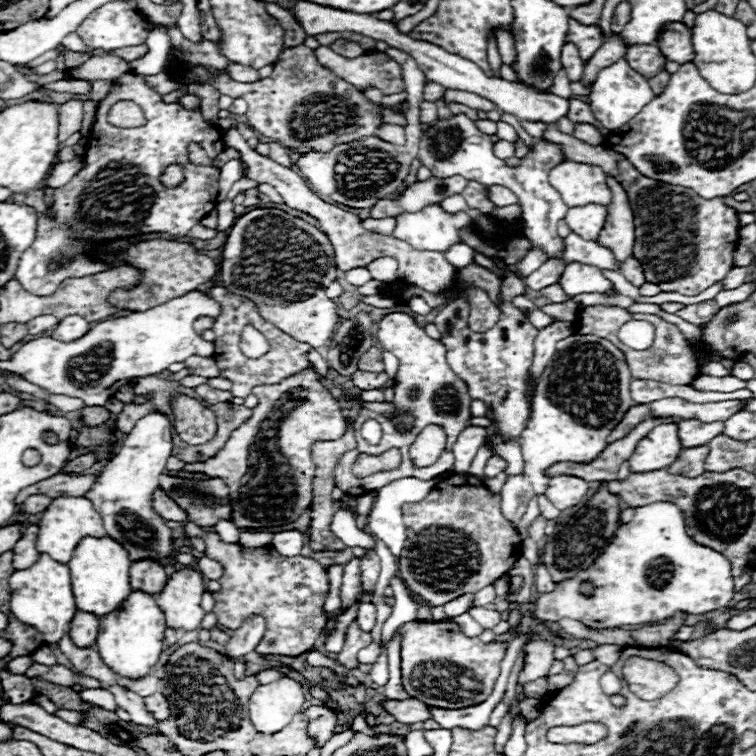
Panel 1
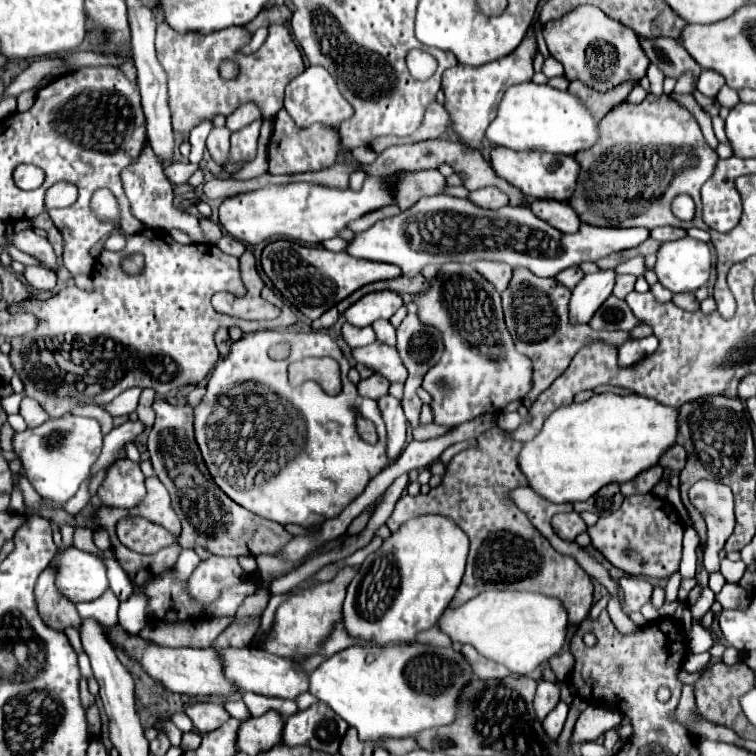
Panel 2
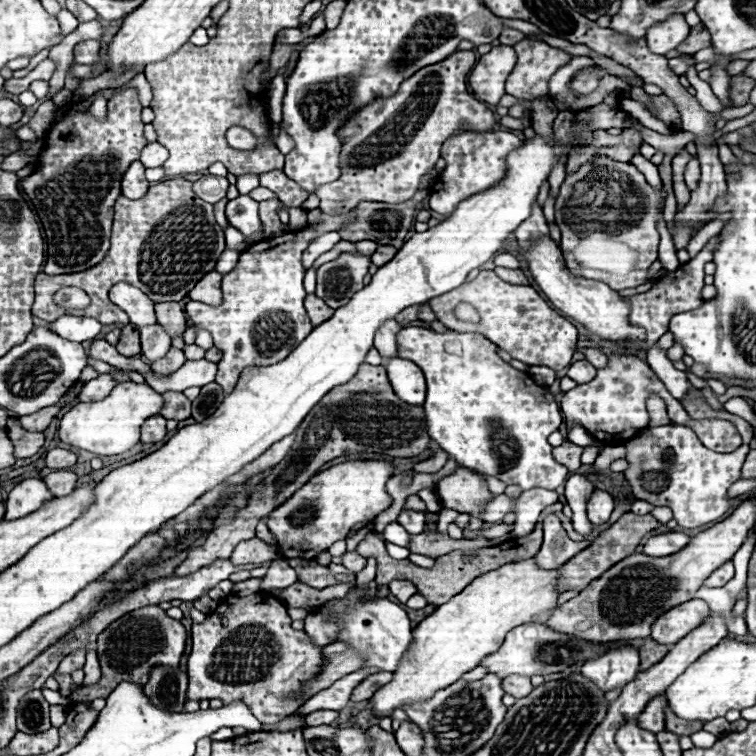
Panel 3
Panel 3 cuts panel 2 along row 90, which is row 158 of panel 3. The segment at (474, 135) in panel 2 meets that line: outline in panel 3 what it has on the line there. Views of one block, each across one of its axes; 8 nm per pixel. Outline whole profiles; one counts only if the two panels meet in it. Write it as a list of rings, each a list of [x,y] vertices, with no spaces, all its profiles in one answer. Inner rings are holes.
[[[464,132],[446,140],[442,144],[442,158],[446,160],[446,168],[432,188],[430,208],[440,214],[450,214],[458,206],[458,202],[466,200],[472,194],[488,190],[490,186],[500,182],[506,174],[506,156],[520,146],[522,140],[518,140],[512,132]]]

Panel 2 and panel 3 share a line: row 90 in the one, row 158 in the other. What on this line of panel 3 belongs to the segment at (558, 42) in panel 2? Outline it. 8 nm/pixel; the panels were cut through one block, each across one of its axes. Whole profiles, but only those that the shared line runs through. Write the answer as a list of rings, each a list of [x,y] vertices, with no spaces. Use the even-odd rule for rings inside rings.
[[[596,158],[596,162],[588,162],[578,172],[566,176],[560,188],[560,196],[556,200],[556,206],[558,206],[556,224],[560,226],[560,232],[562,232],[560,248],[566,258],[566,266],[570,266],[570,270],[576,276],[590,278],[590,280],[602,280],[614,290],[636,288],[644,284],[648,280],[648,270],[652,262],[658,258],[660,234],[658,234],[656,222],[658,222],[658,216],[662,214],[664,198],[666,198],[666,190],[658,192],[650,188],[644,174],[638,172],[632,164],[620,164],[610,158]],[[588,178],[594,178],[594,182],[590,182]],[[594,220],[604,222],[604,224],[594,224]],[[622,230],[626,230],[626,234],[620,234]],[[592,232],[612,232],[616,234],[616,240],[636,250],[638,260],[632,272],[628,272],[626,276],[614,276],[614,274],[602,274],[600,270],[582,270],[582,266],[574,260],[574,248],[580,242],[580,234],[592,234]]]

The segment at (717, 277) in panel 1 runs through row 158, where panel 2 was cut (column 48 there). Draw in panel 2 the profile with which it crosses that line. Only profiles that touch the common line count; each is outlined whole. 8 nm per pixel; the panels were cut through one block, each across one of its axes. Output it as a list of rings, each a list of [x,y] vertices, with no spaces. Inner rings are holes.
[[[46,568],[34,588],[34,596],[36,596],[36,606],[38,606],[38,614],[40,618],[58,632],[64,632],[66,628],[82,628],[82,618],[78,616],[76,606],[66,600],[58,588],[54,586],[54,570]]]

